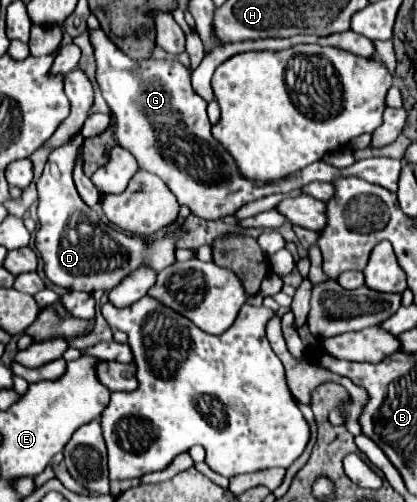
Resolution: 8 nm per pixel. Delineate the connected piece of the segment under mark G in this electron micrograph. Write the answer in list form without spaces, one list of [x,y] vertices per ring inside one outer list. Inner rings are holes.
[[[101,28],[91,30],[91,44],[97,60],[97,82],[113,112],[119,144],[137,158],[143,170],[159,176],[181,206],[187,206],[191,214],[203,220],[229,216],[239,206],[269,194],[291,194],[313,180],[333,182],[339,176],[359,176],[367,182],[397,192],[401,160],[395,158],[359,160],[343,170],[337,170],[325,162],[315,162],[303,170],[297,170],[293,176],[273,180],[271,184],[249,180],[241,174],[233,156],[229,156],[223,144],[211,134],[211,124],[205,112],[207,102],[193,92],[189,72],[181,62],[153,58],[135,62],[123,54],[105,36],[105,32],[101,32]]]

